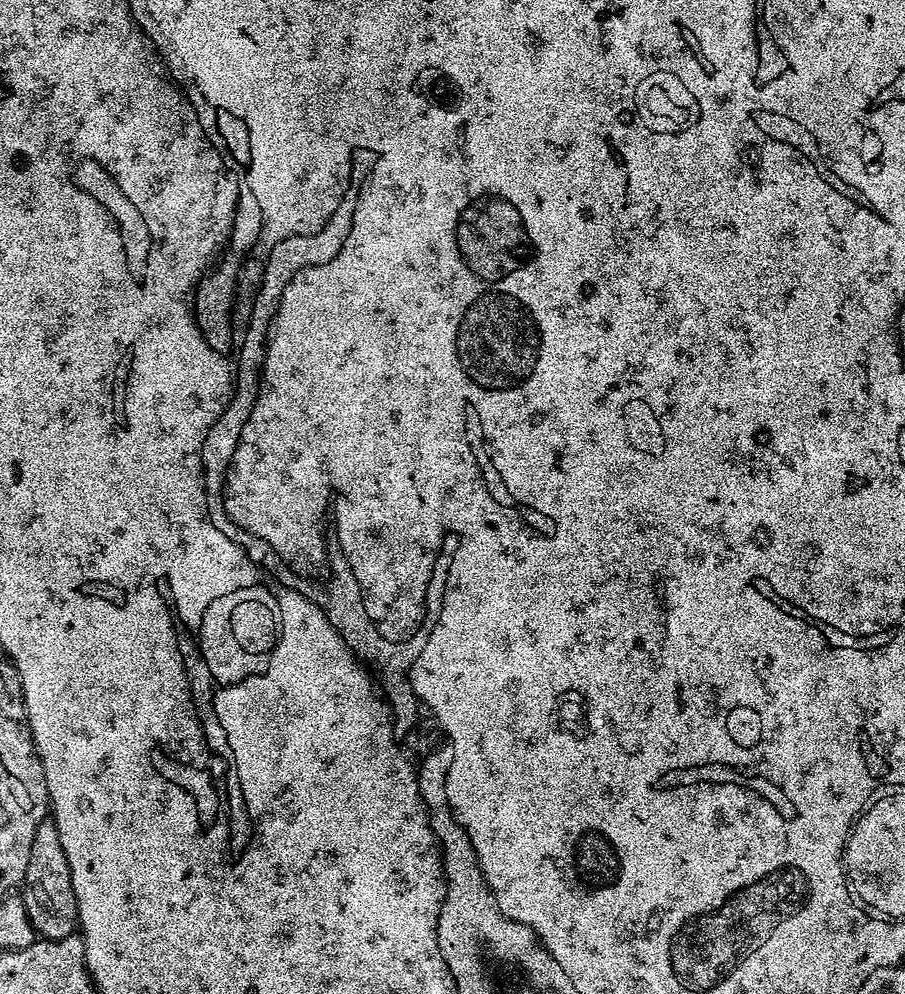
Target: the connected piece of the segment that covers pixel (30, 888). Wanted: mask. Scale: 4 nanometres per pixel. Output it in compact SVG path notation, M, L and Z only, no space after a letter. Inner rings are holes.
M46 818L34 830L34 842L30 842L30 862L26 862L26 874L22 881L22 899L30 926L41 940L57 940L73 935L78 928L78 902L74 898L74 882L70 878L70 862L66 862L66 850L58 838L58 826Z

